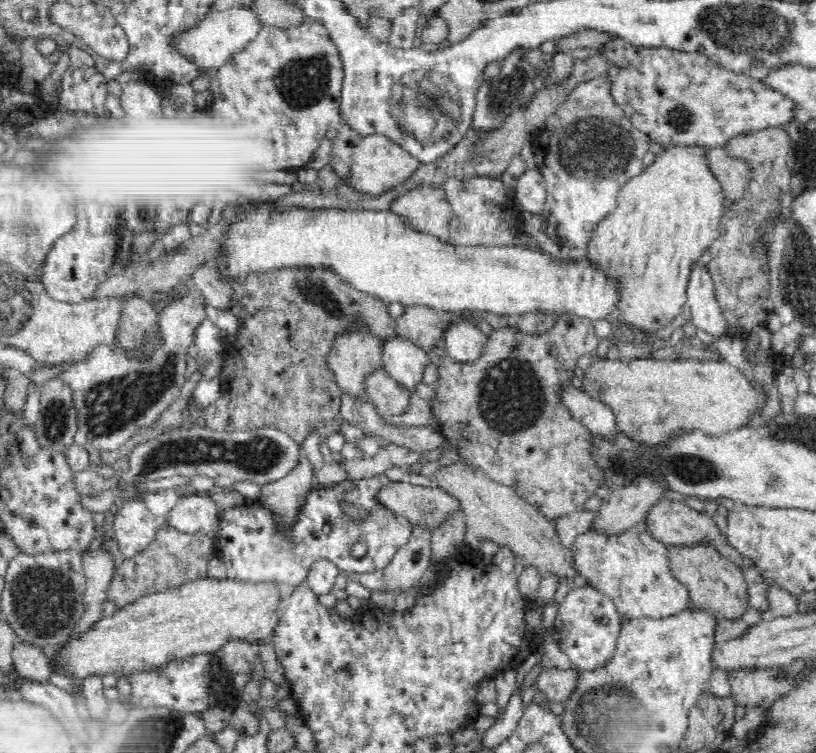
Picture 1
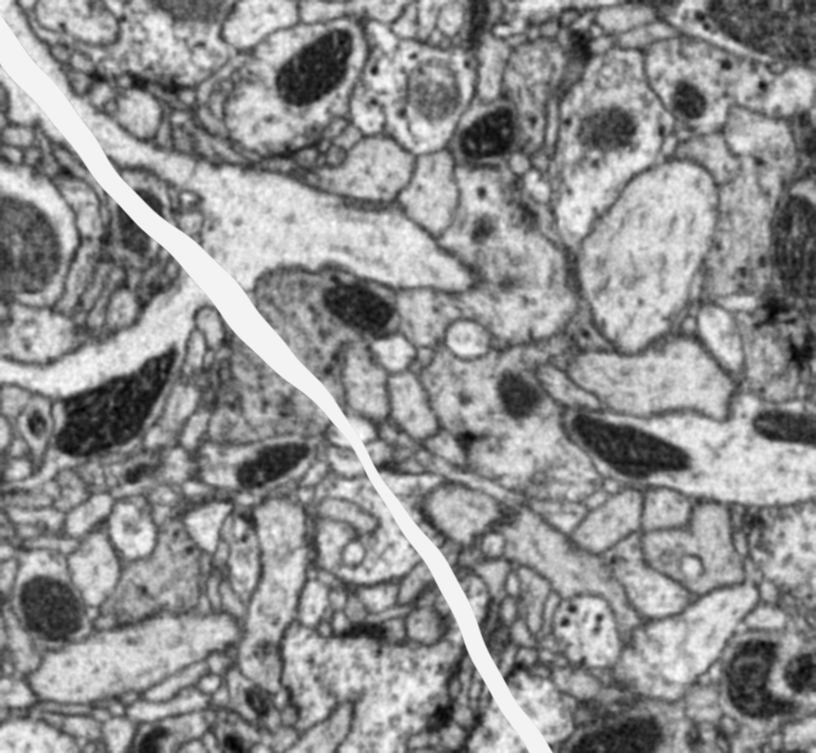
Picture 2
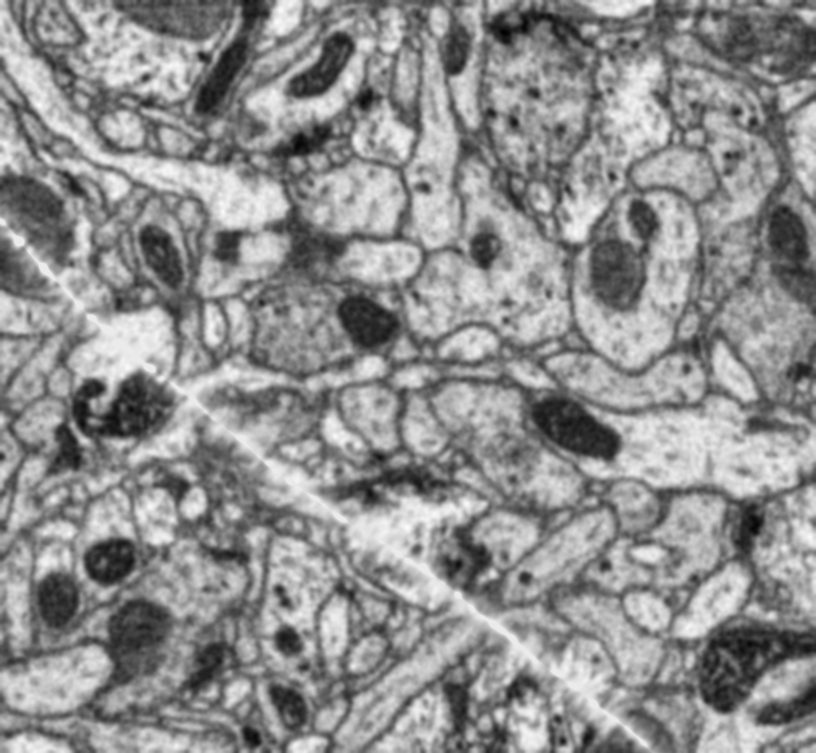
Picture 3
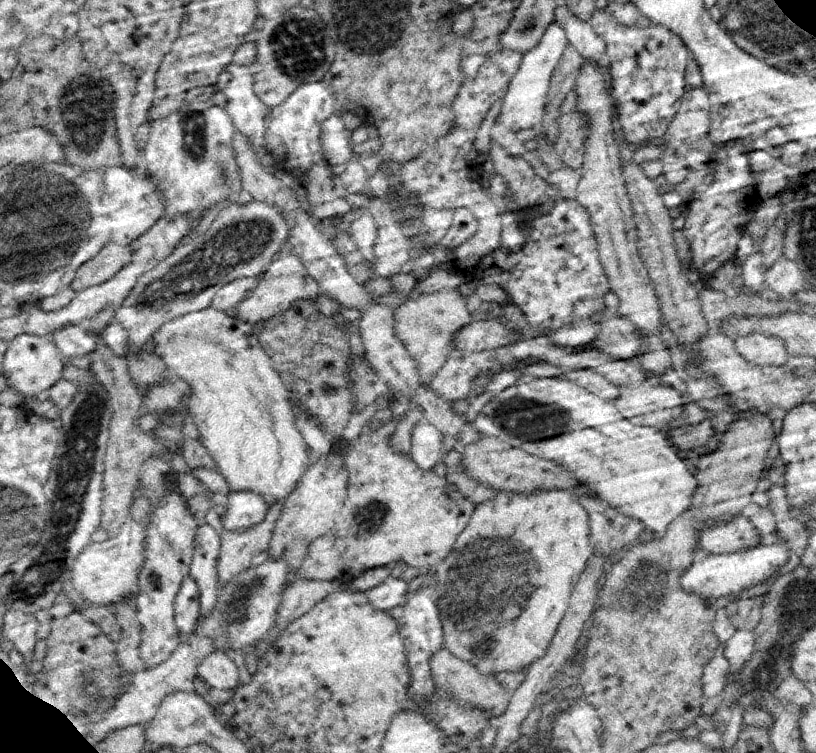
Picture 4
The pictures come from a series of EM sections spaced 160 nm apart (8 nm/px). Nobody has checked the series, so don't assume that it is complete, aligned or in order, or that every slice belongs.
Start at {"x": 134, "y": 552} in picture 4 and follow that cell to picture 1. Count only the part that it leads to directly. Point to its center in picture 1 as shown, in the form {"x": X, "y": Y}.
{"x": 208, "y": 44}

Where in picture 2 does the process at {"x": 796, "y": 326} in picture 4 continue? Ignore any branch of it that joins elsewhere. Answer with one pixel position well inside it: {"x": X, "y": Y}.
{"x": 529, "y": 539}

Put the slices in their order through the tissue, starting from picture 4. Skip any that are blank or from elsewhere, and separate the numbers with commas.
4, 3, 2, 1

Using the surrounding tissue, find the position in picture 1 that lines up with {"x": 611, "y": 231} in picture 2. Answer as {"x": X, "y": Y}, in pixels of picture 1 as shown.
{"x": 609, "y": 237}

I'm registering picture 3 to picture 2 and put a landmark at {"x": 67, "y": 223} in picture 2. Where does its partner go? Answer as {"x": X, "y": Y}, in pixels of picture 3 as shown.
{"x": 71, "y": 207}

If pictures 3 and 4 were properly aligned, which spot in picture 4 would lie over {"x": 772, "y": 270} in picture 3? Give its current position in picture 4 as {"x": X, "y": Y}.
{"x": 616, "y": 699}

